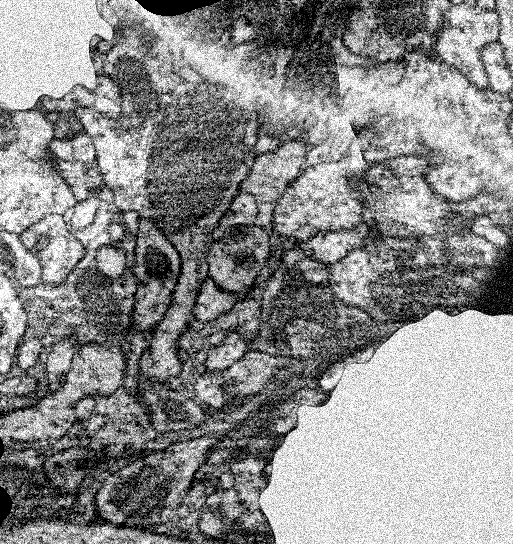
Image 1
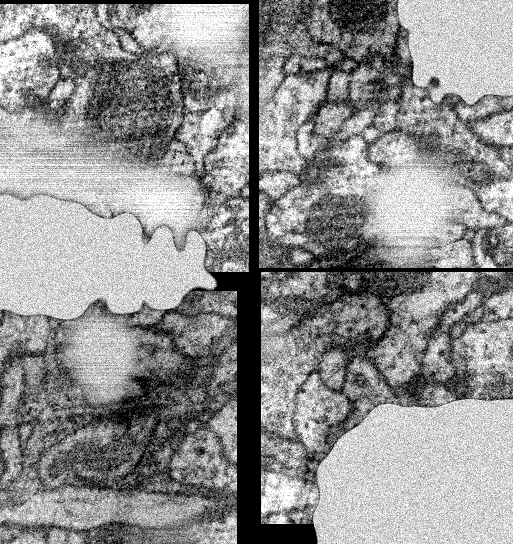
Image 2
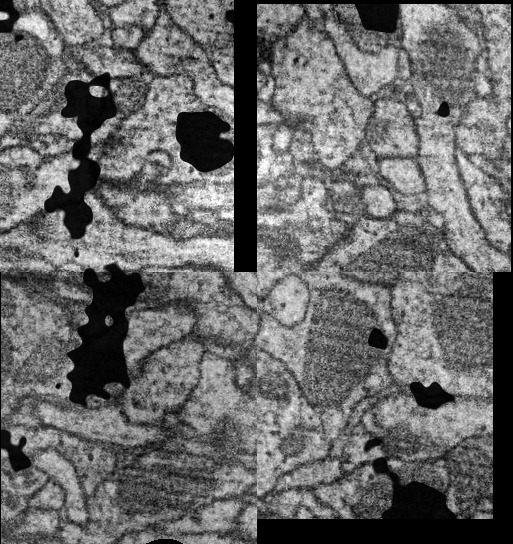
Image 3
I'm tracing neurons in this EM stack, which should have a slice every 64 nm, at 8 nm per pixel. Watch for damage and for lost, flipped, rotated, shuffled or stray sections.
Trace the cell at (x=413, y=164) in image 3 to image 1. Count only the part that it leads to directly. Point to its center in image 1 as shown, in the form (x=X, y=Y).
(x=212, y=301)

